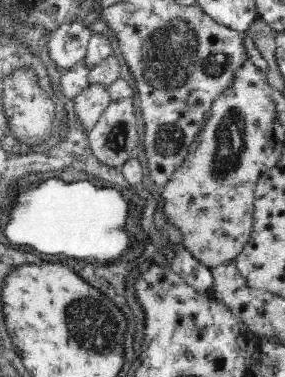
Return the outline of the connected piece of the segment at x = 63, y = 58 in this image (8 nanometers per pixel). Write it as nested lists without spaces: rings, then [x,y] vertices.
[[[80,19],[63,21],[47,40],[50,57],[61,68],[71,67],[86,57],[92,34],[90,25]]]

